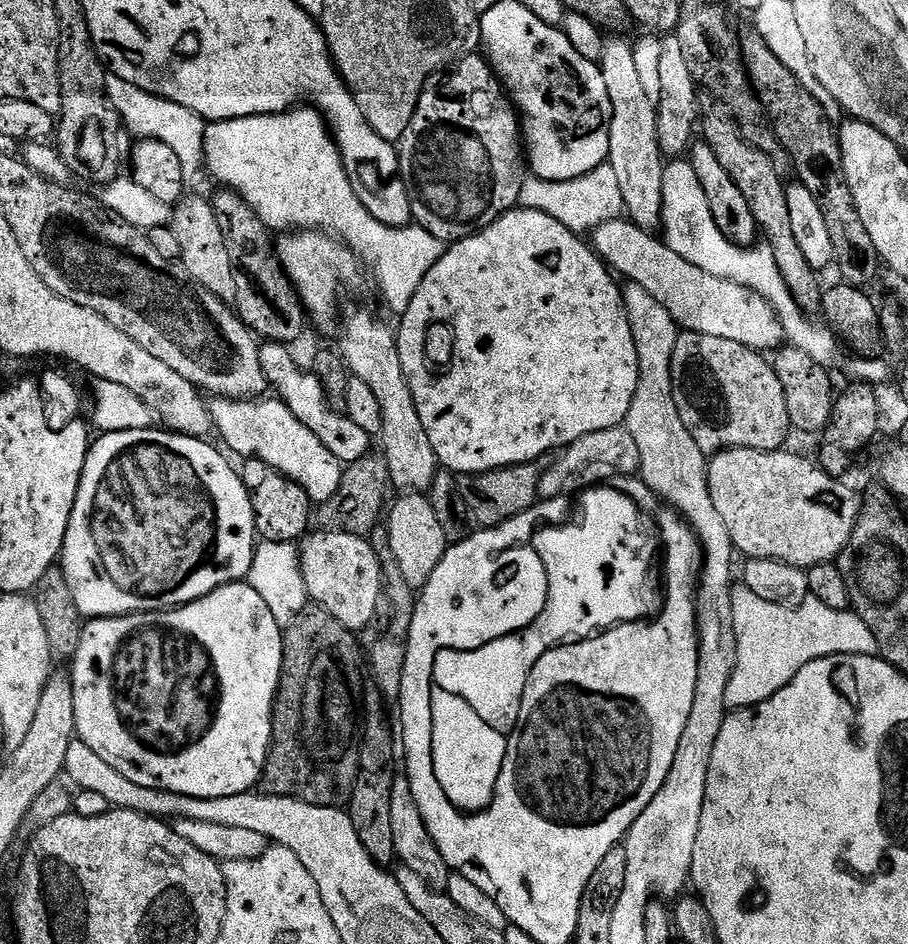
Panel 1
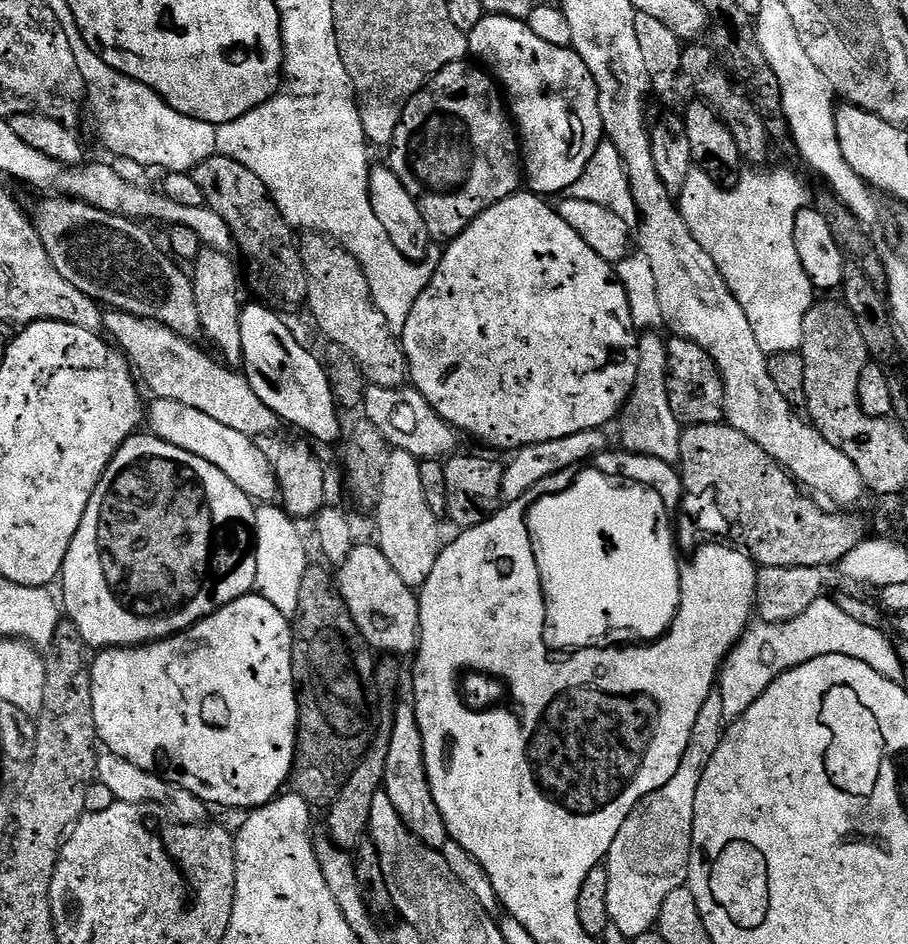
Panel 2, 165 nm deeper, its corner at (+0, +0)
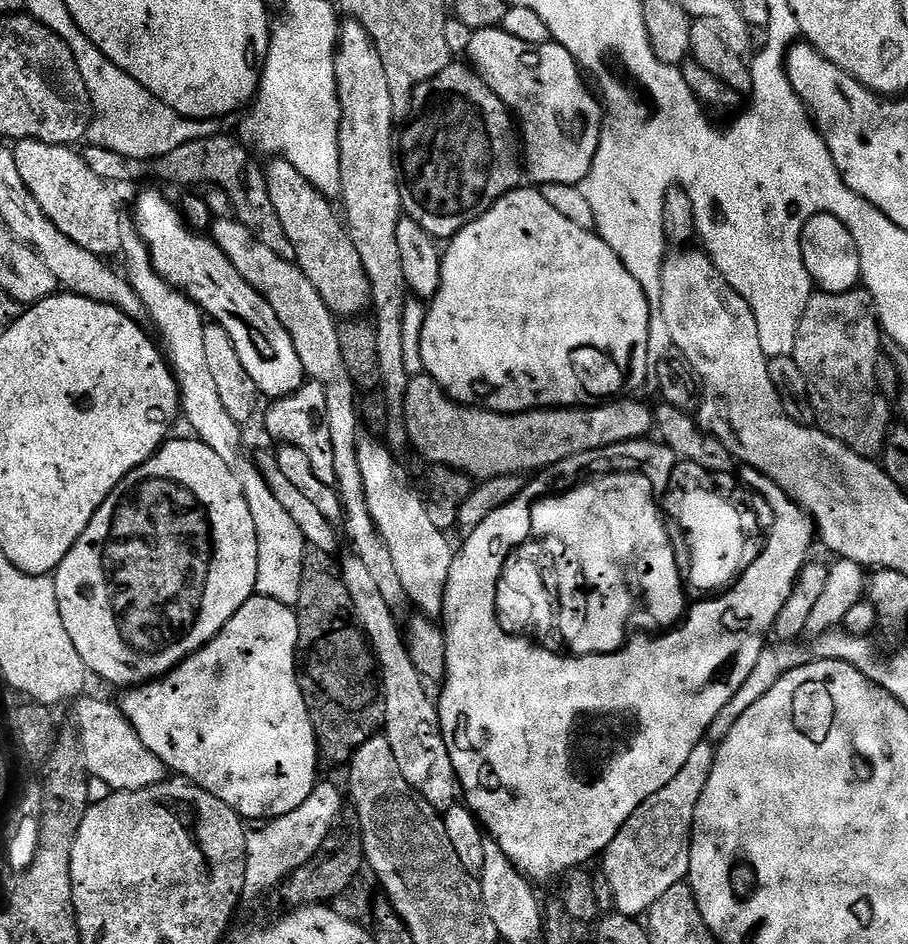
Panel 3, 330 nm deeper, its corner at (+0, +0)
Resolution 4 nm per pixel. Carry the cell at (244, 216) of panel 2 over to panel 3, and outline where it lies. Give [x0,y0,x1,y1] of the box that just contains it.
[82,134,295,261]

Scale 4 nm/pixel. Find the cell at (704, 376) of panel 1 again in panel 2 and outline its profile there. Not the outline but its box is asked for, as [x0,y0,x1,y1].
[666,338,725,426]

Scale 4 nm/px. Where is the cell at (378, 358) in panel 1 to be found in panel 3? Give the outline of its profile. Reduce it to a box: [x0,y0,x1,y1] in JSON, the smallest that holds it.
[263,158,372,318]

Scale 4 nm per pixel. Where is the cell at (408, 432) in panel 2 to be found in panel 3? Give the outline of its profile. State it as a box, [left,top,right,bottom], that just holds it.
[405,374,654,481]

